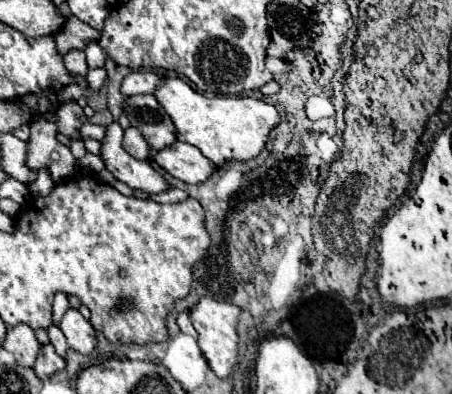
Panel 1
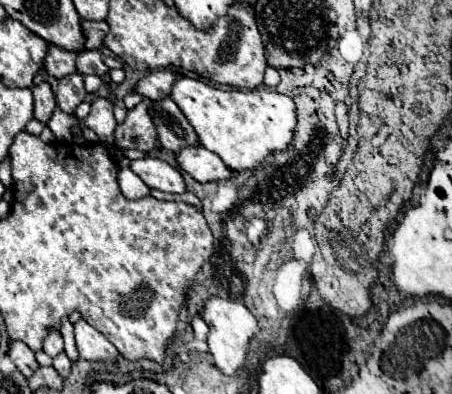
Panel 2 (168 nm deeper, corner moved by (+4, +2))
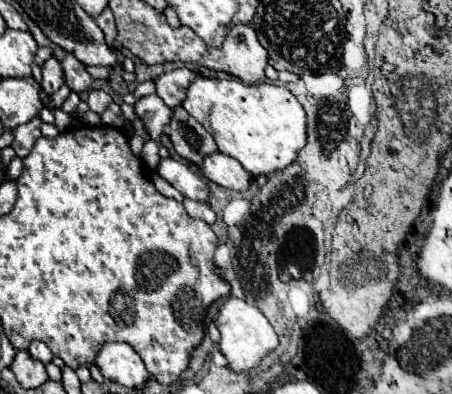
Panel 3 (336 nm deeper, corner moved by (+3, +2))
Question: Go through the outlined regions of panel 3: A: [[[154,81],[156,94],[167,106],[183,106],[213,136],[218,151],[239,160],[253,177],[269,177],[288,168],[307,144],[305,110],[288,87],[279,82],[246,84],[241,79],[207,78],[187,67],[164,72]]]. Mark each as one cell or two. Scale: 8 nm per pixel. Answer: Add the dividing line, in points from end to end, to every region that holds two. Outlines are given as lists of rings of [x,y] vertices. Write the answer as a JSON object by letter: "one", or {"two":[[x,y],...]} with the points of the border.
{"A":{"two":[[200,75],[186,88],[182,104]]}}

